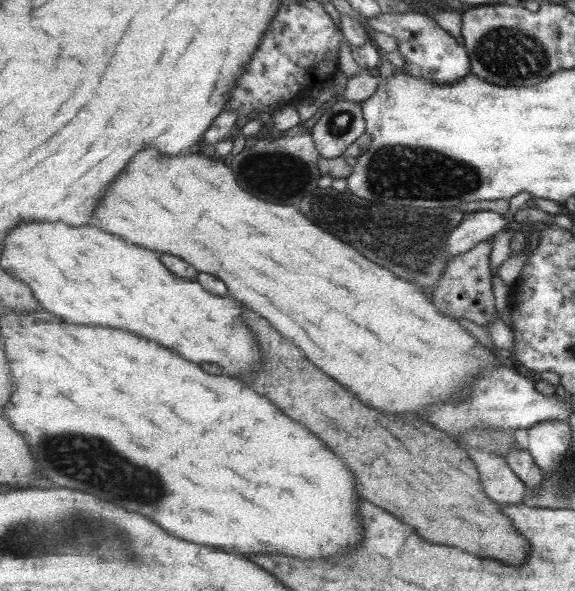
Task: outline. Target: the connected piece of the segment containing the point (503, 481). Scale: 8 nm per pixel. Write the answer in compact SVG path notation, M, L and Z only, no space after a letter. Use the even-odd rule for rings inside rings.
M470 449L467 456L474 460L484 492L499 505L522 502L528 490L511 471L507 461L484 449Z

